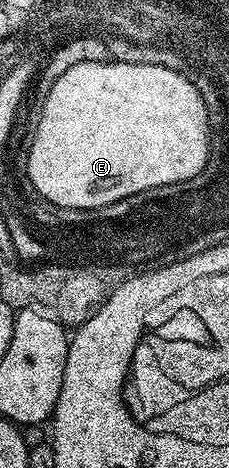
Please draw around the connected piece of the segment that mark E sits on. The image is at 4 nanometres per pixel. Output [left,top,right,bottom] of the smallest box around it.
[28,59,208,208]

